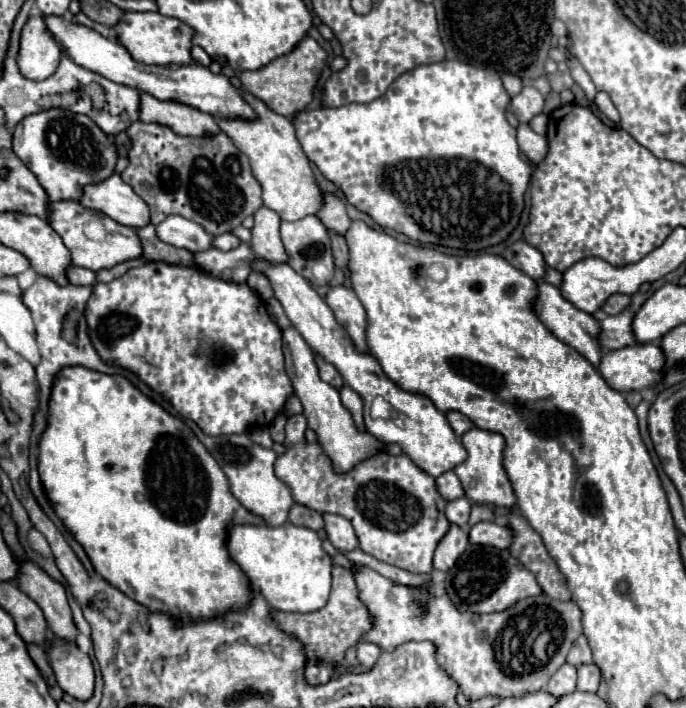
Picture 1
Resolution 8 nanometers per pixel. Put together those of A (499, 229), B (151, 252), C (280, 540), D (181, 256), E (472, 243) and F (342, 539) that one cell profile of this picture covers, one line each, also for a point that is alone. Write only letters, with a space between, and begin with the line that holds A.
A E
B D
C
F

